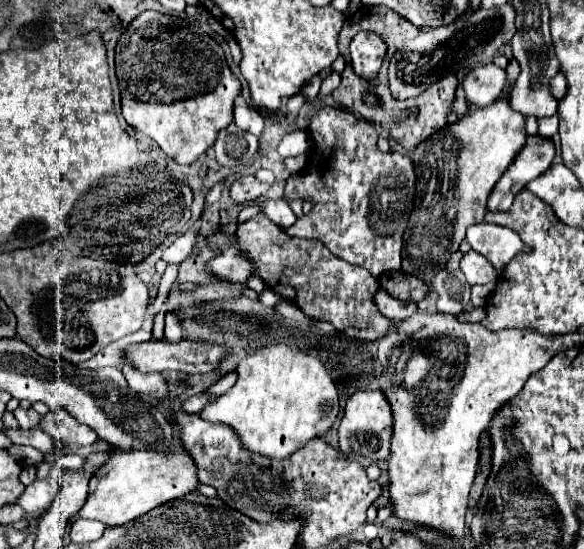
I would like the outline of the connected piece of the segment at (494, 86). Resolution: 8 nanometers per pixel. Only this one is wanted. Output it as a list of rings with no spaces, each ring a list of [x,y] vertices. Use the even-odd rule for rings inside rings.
[[[494,63],[476,67],[464,77],[462,87],[466,91],[466,99],[472,105],[476,107],[492,105],[506,87],[506,71]]]

